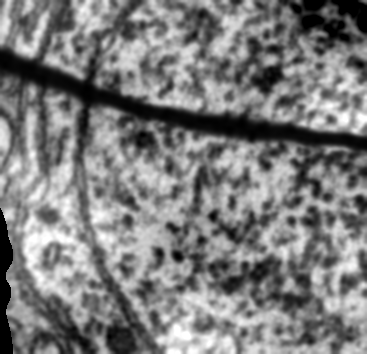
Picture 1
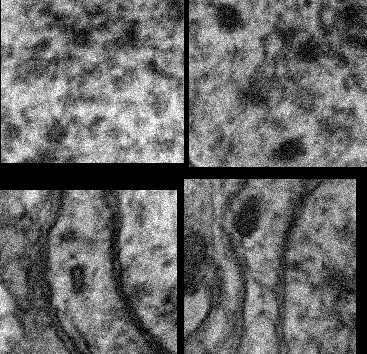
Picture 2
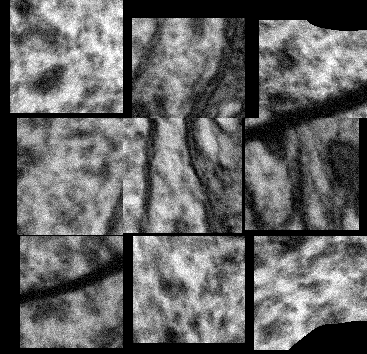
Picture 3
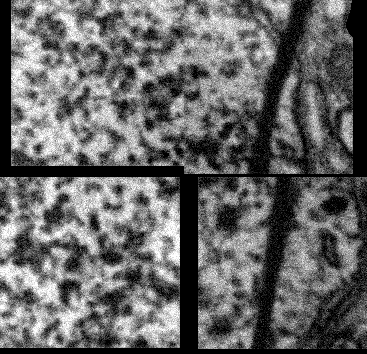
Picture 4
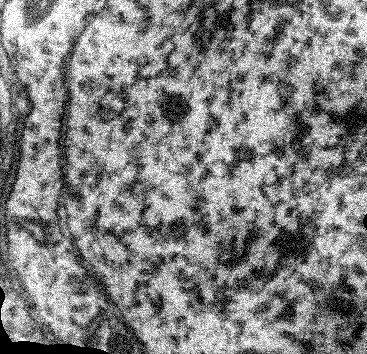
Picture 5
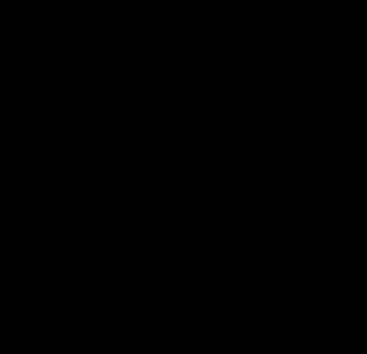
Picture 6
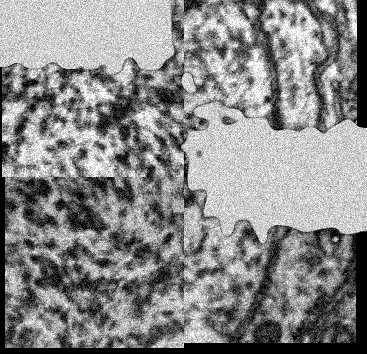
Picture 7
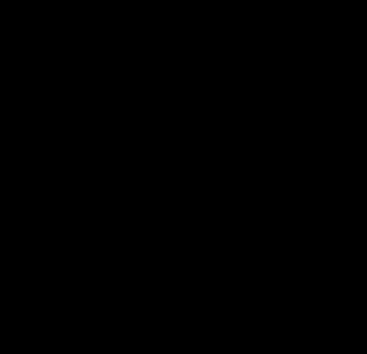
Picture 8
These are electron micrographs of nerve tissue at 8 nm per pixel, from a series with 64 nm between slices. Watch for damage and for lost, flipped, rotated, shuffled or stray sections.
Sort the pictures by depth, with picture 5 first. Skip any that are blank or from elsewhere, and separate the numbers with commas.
5, 3, 2, 4, 1, 7

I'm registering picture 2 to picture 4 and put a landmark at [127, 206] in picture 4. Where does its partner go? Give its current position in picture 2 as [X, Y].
[291, 4]

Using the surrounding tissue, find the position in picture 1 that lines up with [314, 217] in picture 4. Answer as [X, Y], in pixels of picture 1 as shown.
[64, 227]

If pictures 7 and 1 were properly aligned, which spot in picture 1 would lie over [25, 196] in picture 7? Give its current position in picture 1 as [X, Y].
[354, 167]

